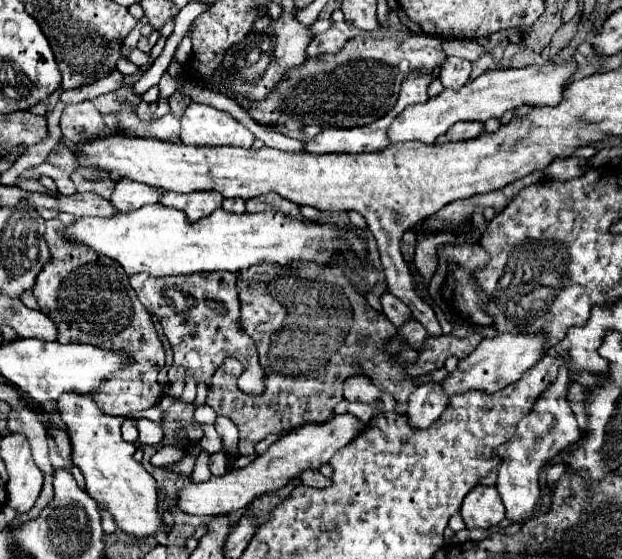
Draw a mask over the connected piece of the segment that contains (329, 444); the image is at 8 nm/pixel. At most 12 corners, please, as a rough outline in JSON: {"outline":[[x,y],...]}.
{"outline":[[350,414],[282,434],[246,468],[176,494],[216,516],[330,464],[364,426]]}

